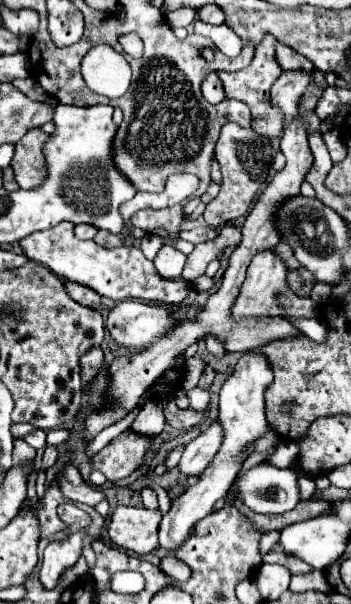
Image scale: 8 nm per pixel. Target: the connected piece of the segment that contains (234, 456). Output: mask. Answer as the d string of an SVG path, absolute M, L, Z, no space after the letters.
M247 352L241 360L237 362L233 374L225 380L221 392L219 392L219 422L223 428L223 442L219 452L215 454L215 458L211 460L211 464L207 466L207 470L203 472L203 476L199 478L199 482L195 486L189 486L171 506L171 510L163 516L161 524L159 524L159 544L173 552L177 550L177 546L181 546L187 538L191 528L203 520L213 504L221 498L225 498L225 492L229 490L229 486L235 482L245 458L251 454L253 444L257 442L257 438L265 436L269 430L269 424L265 420L265 388L271 384L273 380L273 372L269 368L269 362L263 354L255 354L255 352Z

